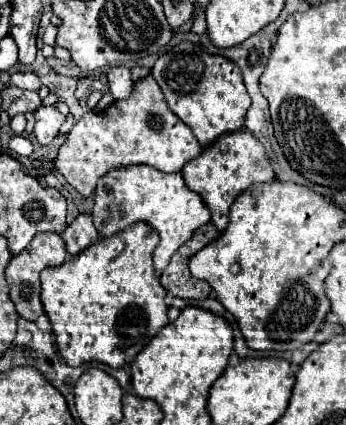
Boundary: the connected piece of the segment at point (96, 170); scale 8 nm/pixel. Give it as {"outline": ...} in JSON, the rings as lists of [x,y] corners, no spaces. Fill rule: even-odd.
{"outline":[[[149,74],[147,78],[133,84],[133,90],[127,98],[111,102],[111,106],[99,114],[83,114],[59,148],[55,164],[77,192],[91,196],[95,192],[97,180],[107,170],[117,166],[147,164],[161,172],[181,172],[181,168],[199,154],[201,146],[191,134],[191,128],[171,114],[159,84]]]}

